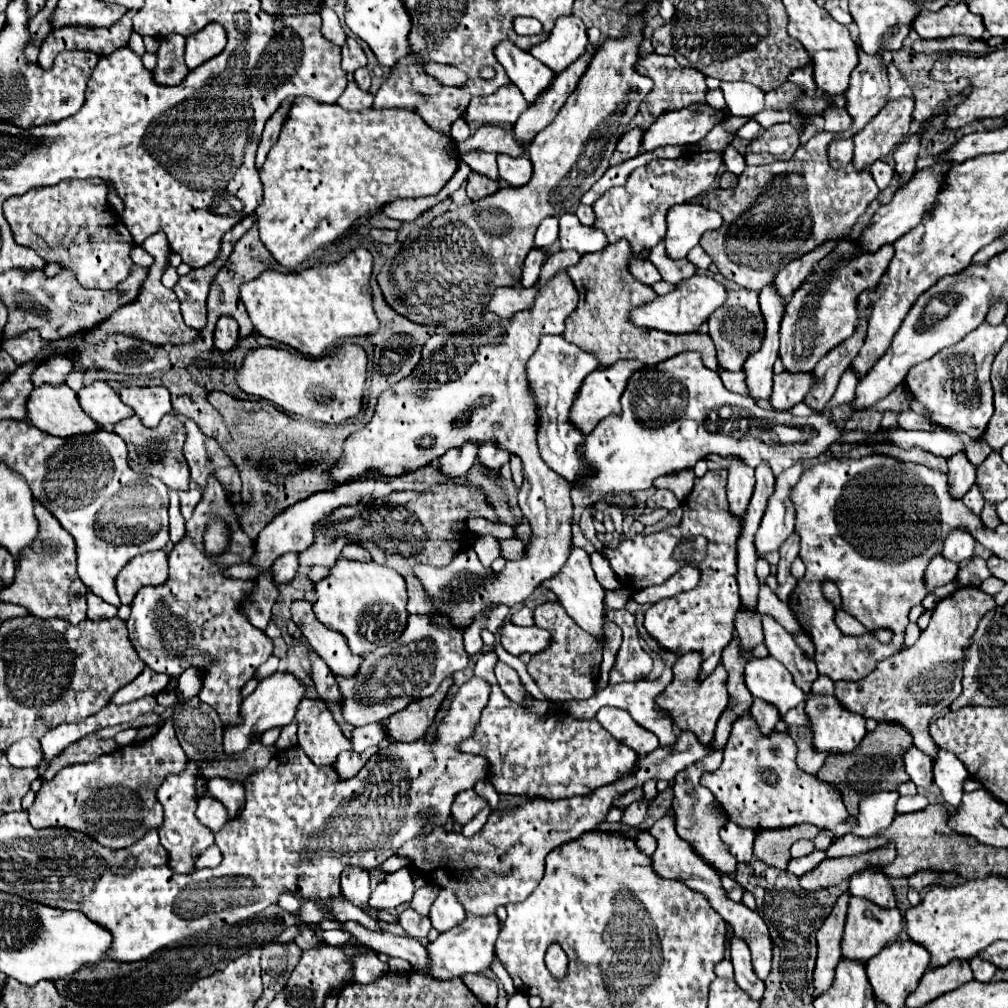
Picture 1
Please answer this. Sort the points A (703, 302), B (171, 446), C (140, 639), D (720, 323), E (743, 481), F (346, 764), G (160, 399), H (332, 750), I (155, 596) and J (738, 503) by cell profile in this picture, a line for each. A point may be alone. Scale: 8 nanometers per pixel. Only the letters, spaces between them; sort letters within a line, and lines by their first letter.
A
B
C I
D
E J
F
G
H

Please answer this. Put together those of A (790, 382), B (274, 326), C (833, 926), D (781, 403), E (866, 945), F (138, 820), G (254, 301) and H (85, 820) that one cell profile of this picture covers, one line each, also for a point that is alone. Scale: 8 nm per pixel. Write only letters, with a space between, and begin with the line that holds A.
A D
B G
C
E
F H

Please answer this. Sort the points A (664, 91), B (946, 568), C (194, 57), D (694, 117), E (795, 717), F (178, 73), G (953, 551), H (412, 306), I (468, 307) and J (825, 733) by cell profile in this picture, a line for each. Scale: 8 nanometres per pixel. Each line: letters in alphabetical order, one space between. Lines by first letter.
A
B
C
D
E
F
G
H I
J

